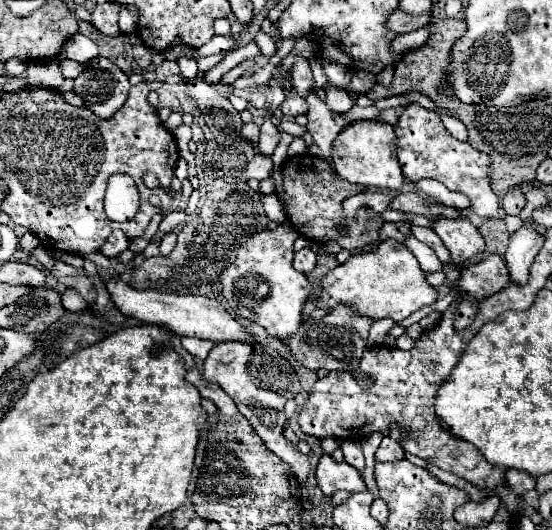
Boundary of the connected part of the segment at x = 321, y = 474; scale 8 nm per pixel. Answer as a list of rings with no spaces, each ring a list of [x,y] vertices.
[[[327,454],[321,456],[315,478],[325,496],[331,496],[337,490],[345,490],[345,492],[367,490],[361,474],[353,466],[347,466],[347,462],[333,462]]]

